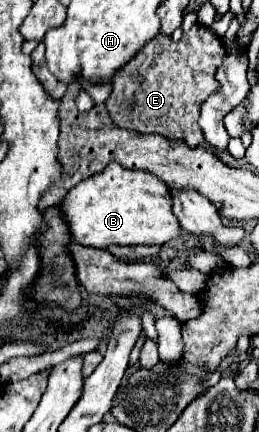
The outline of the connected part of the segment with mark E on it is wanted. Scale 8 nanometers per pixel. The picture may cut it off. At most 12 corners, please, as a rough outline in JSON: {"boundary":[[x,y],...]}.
{"boundary":[[202,24],[158,34],[112,78],[126,130],[166,130],[192,148],[218,88],[220,38]]}

